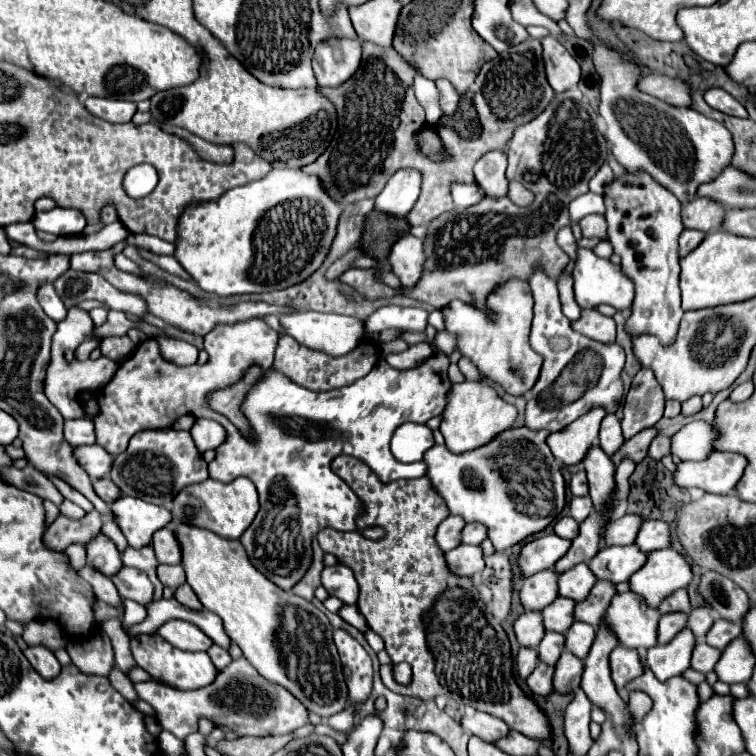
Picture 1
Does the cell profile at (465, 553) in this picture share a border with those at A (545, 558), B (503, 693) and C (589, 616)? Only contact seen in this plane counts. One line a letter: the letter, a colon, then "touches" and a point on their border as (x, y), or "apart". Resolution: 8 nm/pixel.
A: apart
B: touches (455, 572)
C: apart

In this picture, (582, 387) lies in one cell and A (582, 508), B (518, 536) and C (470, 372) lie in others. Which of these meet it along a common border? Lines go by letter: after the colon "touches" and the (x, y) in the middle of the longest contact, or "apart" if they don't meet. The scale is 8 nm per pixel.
A: apart
B: touches (538, 428)
C: apart

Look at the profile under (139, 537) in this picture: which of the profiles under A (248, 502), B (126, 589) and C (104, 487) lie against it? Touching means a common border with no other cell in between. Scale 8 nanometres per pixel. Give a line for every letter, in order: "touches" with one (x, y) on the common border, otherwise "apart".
A: touches (172, 516)
B: apart
C: touches (115, 499)

